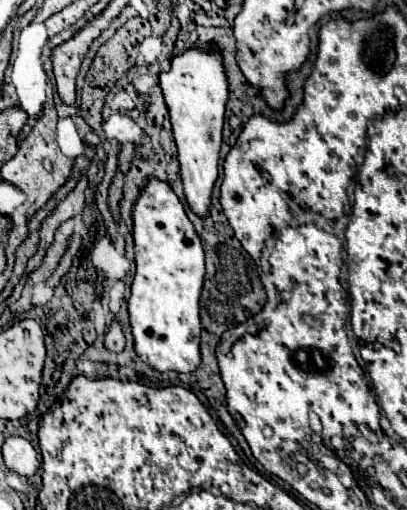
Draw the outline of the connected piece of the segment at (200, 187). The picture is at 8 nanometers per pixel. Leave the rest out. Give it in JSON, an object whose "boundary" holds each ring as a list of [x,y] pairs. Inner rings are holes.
{"boundary":[[[213,46],[209,50],[189,48],[185,54],[173,58],[171,70],[161,74],[159,80],[165,102],[169,106],[173,134],[179,150],[183,192],[191,212],[205,218],[211,208],[211,192],[217,180],[221,130],[225,120],[223,114],[229,94],[221,54]]]}

